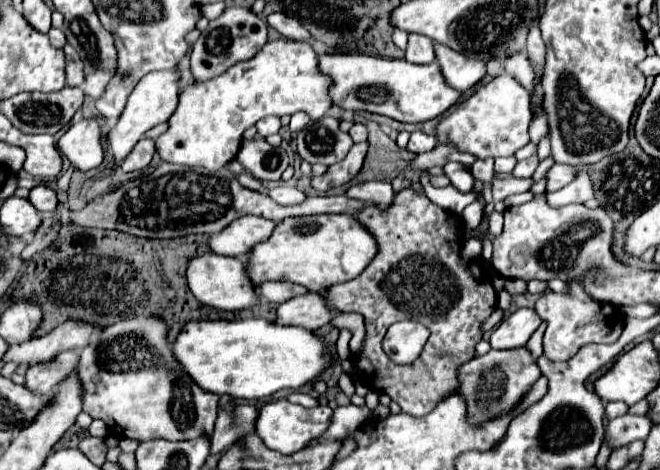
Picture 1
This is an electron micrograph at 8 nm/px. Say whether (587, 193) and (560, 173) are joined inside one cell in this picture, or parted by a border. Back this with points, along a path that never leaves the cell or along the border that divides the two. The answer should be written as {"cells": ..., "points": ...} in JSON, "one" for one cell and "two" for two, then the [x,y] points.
{"cells":"two","points":[[546,192],[554,192],[561,190],[561,188],[567,186],[568,183],[573,182],[573,180],[576,178],[576,175],[579,175],[581,168]]}

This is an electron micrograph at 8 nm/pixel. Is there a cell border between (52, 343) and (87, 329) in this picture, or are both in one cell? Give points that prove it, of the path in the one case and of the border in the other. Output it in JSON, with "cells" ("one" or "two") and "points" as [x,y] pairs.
{"cells":"one","points":[[69,339]]}

